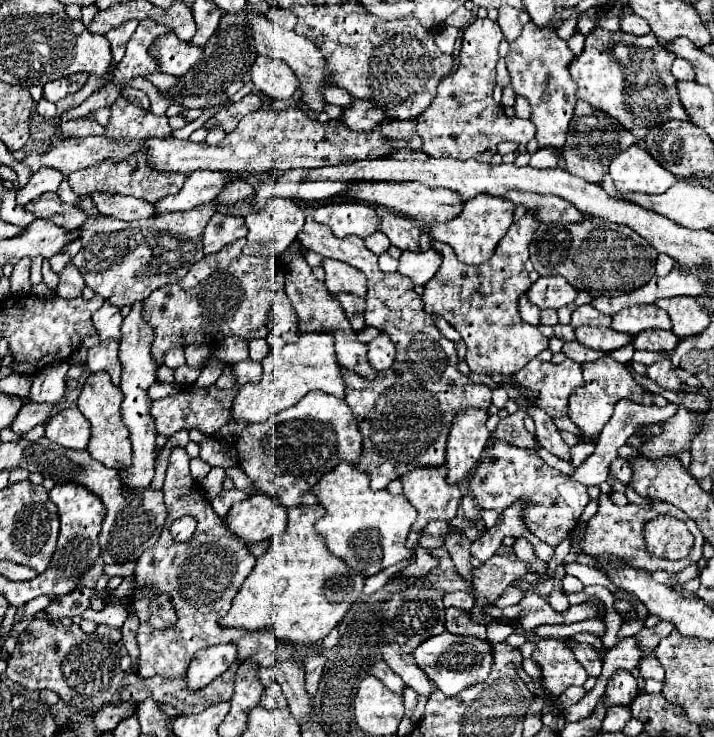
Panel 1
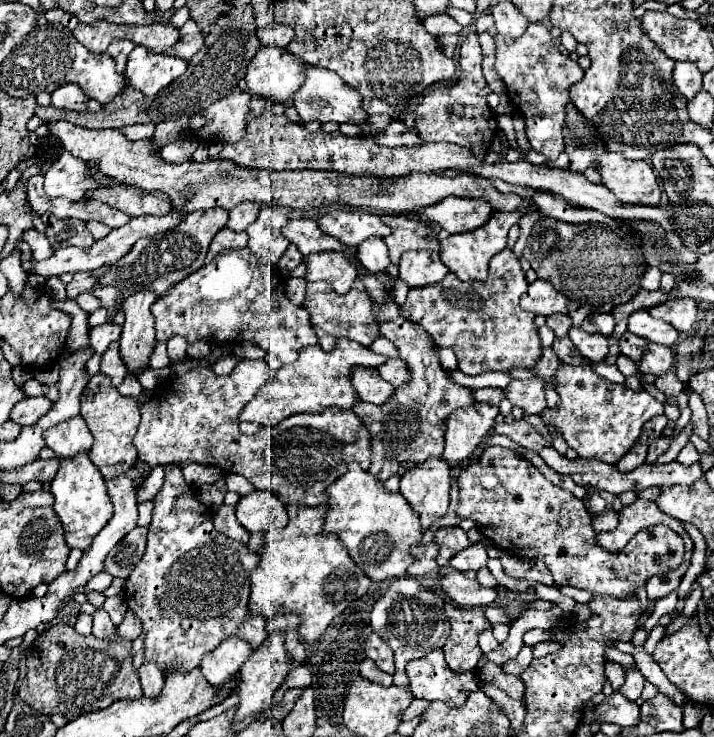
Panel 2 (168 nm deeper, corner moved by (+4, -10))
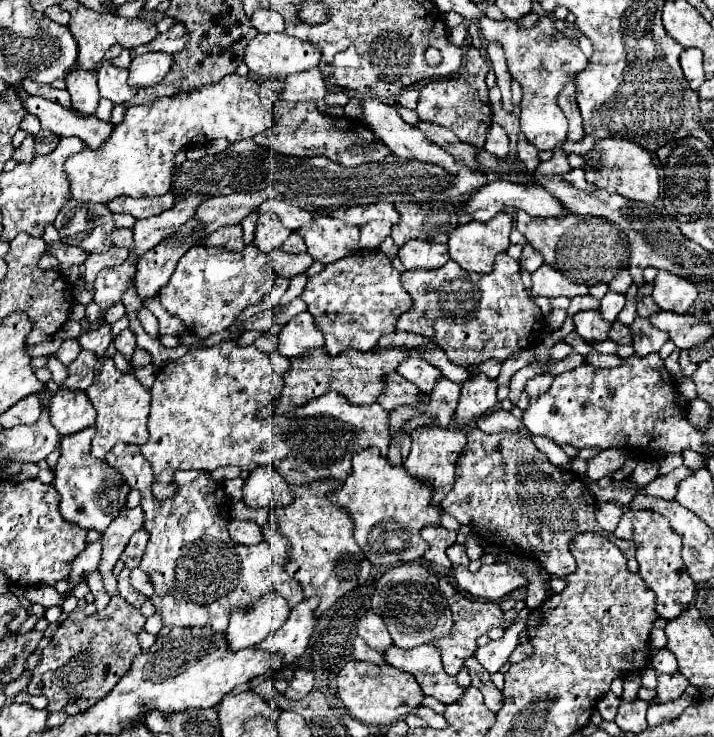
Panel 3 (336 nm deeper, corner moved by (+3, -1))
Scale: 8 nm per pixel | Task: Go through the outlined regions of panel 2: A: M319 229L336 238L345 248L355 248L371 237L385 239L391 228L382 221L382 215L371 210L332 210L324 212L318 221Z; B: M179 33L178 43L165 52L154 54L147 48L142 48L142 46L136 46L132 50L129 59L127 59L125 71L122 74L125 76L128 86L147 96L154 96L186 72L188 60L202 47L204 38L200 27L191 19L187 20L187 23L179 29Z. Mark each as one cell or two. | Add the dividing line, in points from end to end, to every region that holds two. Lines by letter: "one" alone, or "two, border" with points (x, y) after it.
A: one
B: two, border (161, 53), (180, 57), (187, 61)

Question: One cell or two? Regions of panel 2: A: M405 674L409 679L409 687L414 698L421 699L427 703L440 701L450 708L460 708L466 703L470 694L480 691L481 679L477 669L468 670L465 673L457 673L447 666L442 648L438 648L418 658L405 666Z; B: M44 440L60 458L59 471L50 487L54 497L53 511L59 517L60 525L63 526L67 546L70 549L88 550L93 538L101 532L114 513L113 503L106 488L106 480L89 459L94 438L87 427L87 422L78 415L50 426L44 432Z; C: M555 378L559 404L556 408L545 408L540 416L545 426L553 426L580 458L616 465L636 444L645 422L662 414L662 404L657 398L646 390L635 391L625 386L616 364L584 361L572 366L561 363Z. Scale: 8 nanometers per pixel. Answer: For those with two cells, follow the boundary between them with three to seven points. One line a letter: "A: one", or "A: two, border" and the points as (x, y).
A: one
B: two, border (88, 451), (82, 449), (75, 455), (60, 459)
C: two, border (591, 363), (590, 365), (600, 375), (611, 381), (624, 383)

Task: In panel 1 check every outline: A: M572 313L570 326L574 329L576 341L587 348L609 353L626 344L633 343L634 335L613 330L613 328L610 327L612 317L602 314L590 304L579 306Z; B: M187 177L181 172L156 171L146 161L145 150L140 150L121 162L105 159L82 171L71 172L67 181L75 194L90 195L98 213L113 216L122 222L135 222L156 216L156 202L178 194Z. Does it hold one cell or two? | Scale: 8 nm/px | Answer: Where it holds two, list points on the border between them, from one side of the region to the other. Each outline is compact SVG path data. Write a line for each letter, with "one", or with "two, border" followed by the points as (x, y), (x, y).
A: two, border (609, 327), (583, 325), (574, 329)
B: two, border (89, 194), (94, 191), (103, 191), (134, 195), (154, 204)

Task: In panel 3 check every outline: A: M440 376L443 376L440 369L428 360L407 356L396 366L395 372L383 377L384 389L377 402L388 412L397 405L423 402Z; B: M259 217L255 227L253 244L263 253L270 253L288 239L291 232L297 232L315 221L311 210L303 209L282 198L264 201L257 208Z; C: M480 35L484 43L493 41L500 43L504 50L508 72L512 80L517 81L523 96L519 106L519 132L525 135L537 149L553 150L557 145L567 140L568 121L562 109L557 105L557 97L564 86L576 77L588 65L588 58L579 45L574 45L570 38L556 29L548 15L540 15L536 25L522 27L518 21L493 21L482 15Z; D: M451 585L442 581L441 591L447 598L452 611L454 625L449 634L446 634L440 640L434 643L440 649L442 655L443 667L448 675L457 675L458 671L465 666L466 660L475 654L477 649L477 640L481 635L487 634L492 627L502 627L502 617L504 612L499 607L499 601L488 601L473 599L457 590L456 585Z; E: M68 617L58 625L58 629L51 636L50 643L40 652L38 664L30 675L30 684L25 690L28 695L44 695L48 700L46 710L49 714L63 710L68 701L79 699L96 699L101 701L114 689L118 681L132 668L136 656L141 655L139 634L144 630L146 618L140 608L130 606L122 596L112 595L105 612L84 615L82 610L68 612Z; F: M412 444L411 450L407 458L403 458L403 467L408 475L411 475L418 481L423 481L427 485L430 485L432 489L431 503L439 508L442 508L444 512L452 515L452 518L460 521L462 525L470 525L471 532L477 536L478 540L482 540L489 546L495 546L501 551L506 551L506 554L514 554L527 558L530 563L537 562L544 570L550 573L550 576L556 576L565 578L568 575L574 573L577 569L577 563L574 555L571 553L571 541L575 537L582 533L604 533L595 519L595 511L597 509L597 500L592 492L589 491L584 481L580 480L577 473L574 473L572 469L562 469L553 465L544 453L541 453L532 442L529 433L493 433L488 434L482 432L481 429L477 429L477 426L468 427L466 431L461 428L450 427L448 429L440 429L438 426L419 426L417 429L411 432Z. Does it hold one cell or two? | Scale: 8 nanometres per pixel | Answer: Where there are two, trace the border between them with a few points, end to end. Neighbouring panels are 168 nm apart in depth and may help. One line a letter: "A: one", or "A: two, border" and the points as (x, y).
A: two, border (395, 372), (411, 382), (426, 394)
B: two, border (259, 214), (261, 212), (272, 212), (290, 232)
C: one
D: one
E: one
F: two, border (466, 431), (466, 442), (456, 462), (454, 482), (439, 506)

